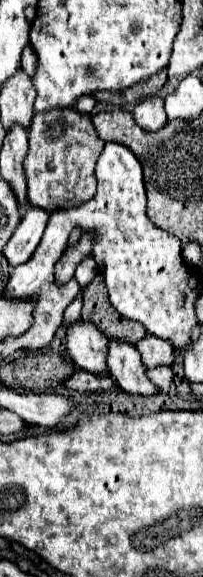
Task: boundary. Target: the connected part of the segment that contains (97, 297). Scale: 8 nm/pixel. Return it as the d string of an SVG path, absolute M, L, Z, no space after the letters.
M98 275L82 293L84 307L82 307L82 321L94 323L108 339L112 341L126 341L134 345L136 341L146 337L146 331L136 321L128 321L120 317L110 307L108 293L104 289L104 279Z

